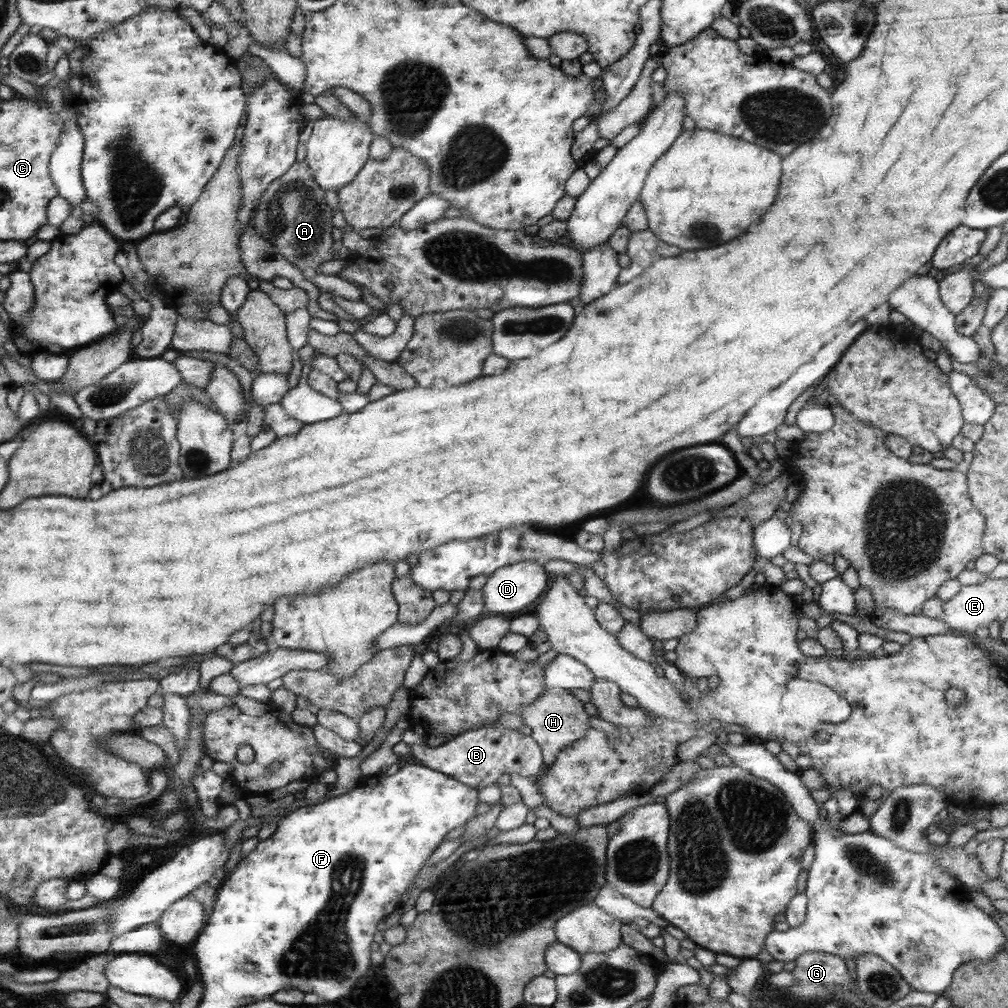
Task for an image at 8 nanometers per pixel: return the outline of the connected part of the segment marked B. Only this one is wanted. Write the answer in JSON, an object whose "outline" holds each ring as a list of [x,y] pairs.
{"outline":[[[500,724],[462,732],[436,747],[426,745],[426,737],[421,734],[419,728],[408,728],[400,737],[401,741],[410,746],[411,754],[418,765],[441,771],[465,783],[465,786],[478,789],[495,784],[495,781],[504,774],[509,777],[519,775],[527,778],[544,770],[543,751],[540,745],[530,735],[505,728]]]}

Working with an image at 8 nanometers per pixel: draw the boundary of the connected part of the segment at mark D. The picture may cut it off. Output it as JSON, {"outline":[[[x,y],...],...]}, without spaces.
{"outline":[[[519,561],[491,573],[482,586],[484,610],[494,615],[517,612],[531,604],[547,586],[547,573],[539,561]]]}

